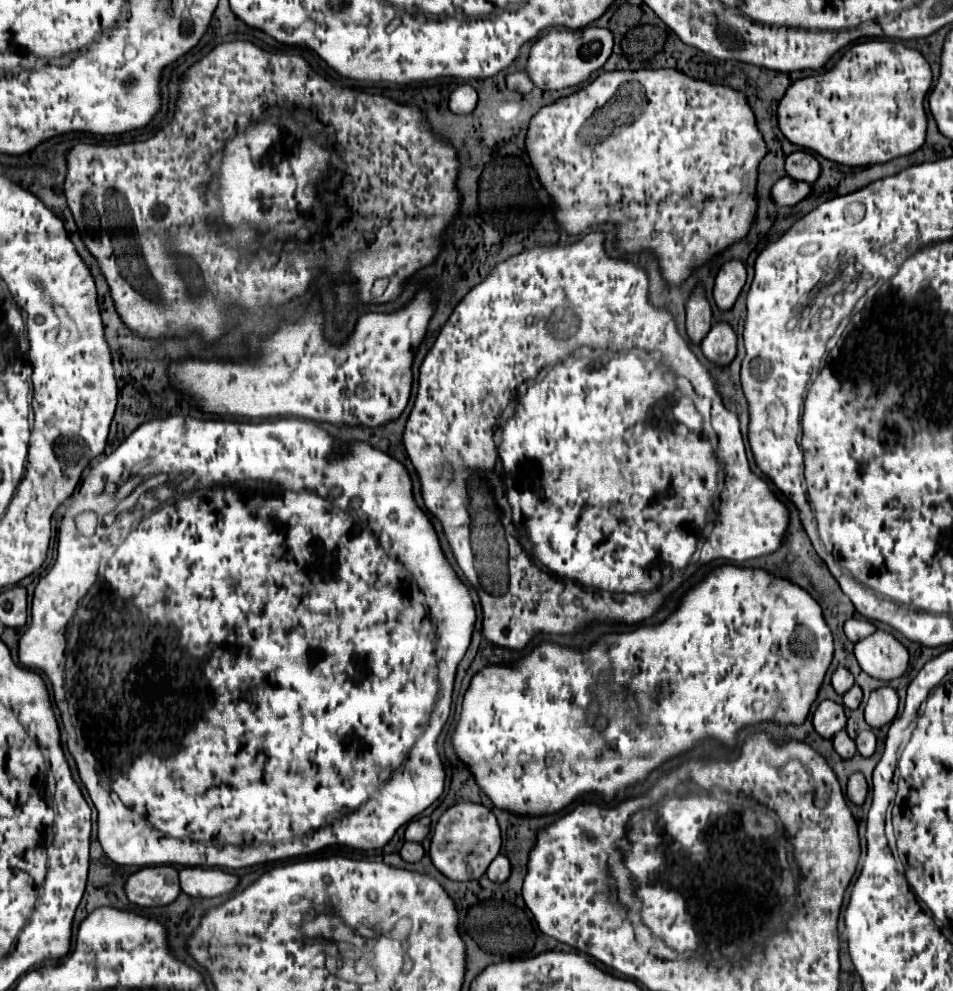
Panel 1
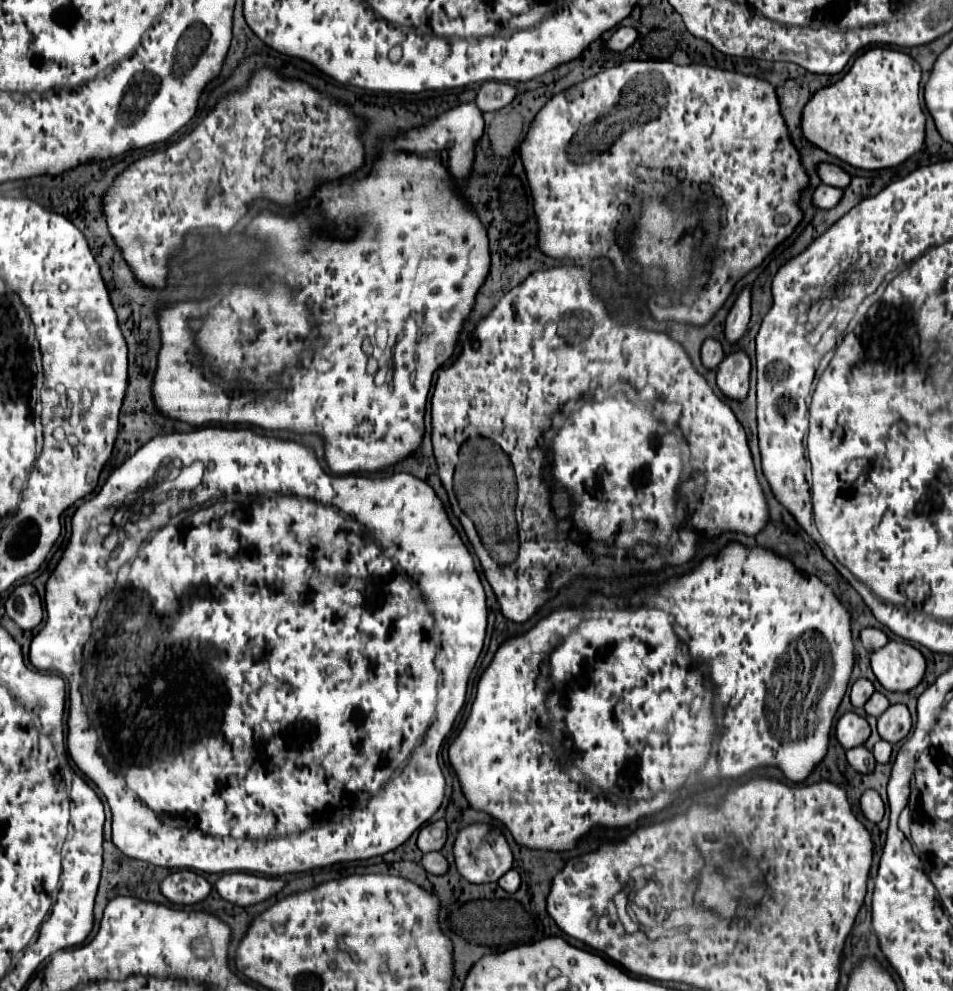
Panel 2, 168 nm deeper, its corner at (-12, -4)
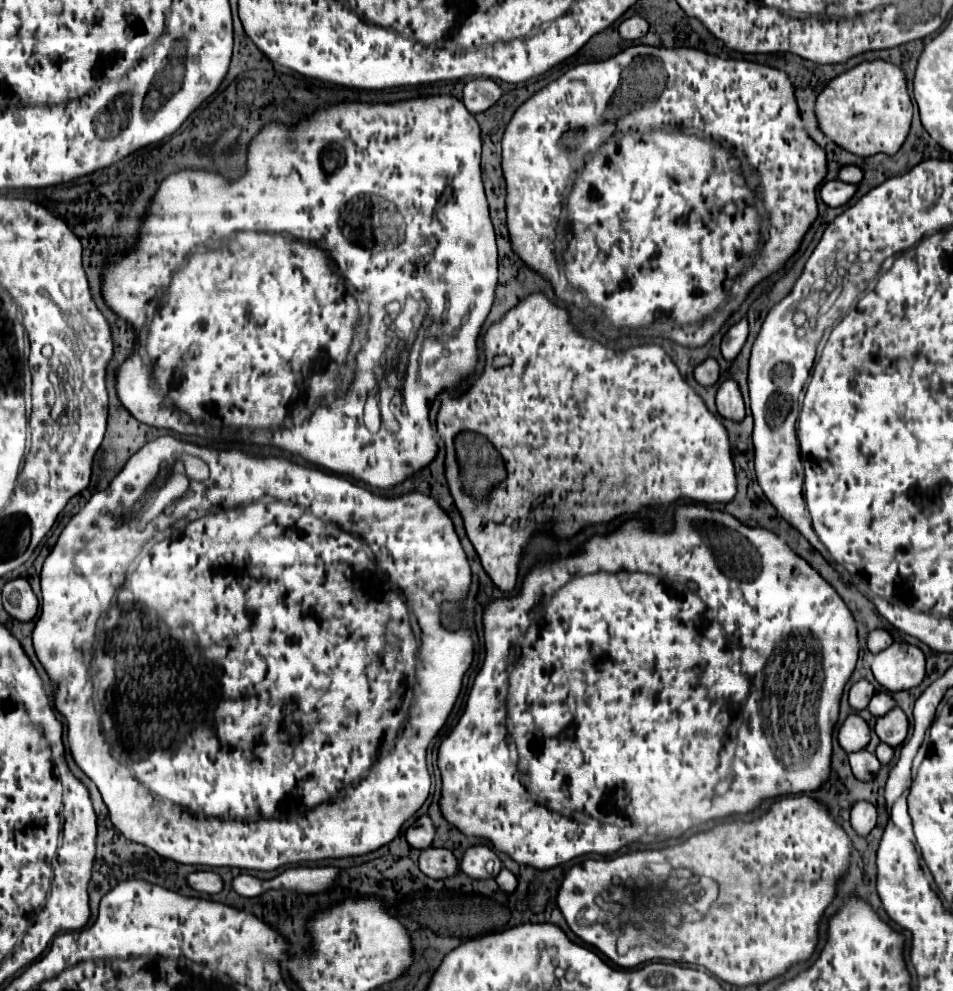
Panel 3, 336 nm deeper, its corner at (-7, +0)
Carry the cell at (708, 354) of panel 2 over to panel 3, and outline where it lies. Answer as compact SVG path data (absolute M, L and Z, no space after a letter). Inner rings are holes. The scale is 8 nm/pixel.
M708 358L708 360L700 362L694 368L694 378L702 386L714 386L716 380L718 380L718 362L714 358Z

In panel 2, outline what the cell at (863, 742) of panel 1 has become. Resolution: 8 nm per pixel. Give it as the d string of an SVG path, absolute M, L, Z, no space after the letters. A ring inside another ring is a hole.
M885 740L877 742L877 744L875 744L875 748L873 748L875 760L877 760L879 764L887 764L887 762L889 762L889 758L891 758L891 752L893 752L893 748L891 748L891 744L889 744L889 742L885 742Z

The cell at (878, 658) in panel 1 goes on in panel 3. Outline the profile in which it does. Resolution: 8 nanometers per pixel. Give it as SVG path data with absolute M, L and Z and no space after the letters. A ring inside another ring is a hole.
M894 642L872 660L872 674L888 692L910 690L924 680L924 654L908 642Z

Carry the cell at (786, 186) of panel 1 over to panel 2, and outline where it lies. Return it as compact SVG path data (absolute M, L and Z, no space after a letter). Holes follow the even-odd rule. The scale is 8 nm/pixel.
M821 184L815 194L813 194L813 204L817 208L833 208L839 204L839 200L843 198L843 190L841 188L835 188L835 186L827 186L827 184Z

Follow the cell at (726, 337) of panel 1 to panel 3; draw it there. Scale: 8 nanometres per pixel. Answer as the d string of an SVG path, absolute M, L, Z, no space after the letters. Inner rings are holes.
M726 378L716 392L716 406L724 418L742 420L744 418L744 400L740 394L740 386L734 378Z

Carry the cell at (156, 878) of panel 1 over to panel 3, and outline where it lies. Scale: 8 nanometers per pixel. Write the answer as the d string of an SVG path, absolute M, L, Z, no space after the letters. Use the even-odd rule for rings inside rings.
M192 872L186 878L188 886L202 894L216 894L222 890L222 878L214 872Z

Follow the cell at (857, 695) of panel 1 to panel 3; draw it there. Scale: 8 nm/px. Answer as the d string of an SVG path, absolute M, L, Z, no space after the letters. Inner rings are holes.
M876 692L868 704L868 710L872 712L872 716L884 716L886 712L890 712L896 706L896 702L892 700L892 696L888 692Z

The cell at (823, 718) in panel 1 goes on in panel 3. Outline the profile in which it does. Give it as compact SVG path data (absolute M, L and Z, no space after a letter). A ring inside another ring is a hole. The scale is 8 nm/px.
M850 714L838 730L838 742L848 754L866 748L866 744L870 742L868 724L858 714Z

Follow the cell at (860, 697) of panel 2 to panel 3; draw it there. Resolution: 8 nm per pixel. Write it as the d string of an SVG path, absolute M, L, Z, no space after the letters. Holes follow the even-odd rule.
M862 678L862 680L858 680L858 682L852 684L852 688L848 692L848 702L850 702L850 706L854 710L860 712L860 710L864 710L868 706L872 694L874 694L874 686L868 680Z

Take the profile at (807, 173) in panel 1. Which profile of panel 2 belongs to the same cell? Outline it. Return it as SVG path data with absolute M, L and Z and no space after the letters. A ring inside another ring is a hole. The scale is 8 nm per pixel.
M819 164L817 172L819 172L819 176L821 176L821 180L825 184L835 186L835 188L847 188L849 182L851 182L851 176L843 168L839 168L835 164Z

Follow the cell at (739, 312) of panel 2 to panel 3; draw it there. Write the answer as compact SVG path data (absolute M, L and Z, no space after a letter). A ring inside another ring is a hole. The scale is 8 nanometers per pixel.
M742 318L740 322L736 322L730 332L722 338L722 344L720 344L720 350L722 350L722 356L726 360L734 360L738 356L738 352L742 350L744 342L746 342L746 336L748 336L748 322L746 318Z

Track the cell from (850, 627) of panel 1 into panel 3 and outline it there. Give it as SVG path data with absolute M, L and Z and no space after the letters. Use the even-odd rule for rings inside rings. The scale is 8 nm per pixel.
M872 630L866 638L866 644L868 644L868 650L872 654L876 654L876 652L880 652L892 644L892 636L886 630Z

